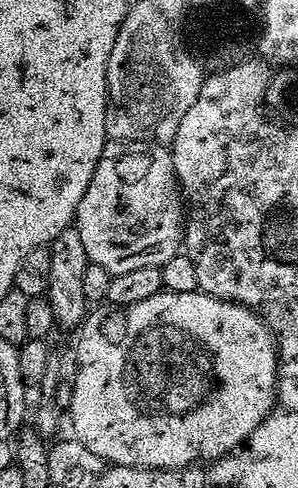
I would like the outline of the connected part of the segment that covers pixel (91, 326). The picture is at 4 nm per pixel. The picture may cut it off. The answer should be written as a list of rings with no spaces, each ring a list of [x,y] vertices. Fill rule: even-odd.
[[[198,290],[179,294],[163,292],[150,296],[148,300],[142,300],[140,304],[91,309],[77,334],[78,371],[74,374],[74,391],[70,394],[70,426],[74,429],[73,437],[110,466],[151,466],[153,470],[171,470],[181,466],[209,464],[219,458],[225,458],[227,454],[233,454],[275,409],[278,347],[275,346],[274,336],[262,323],[262,319],[239,302],[225,302]]]

